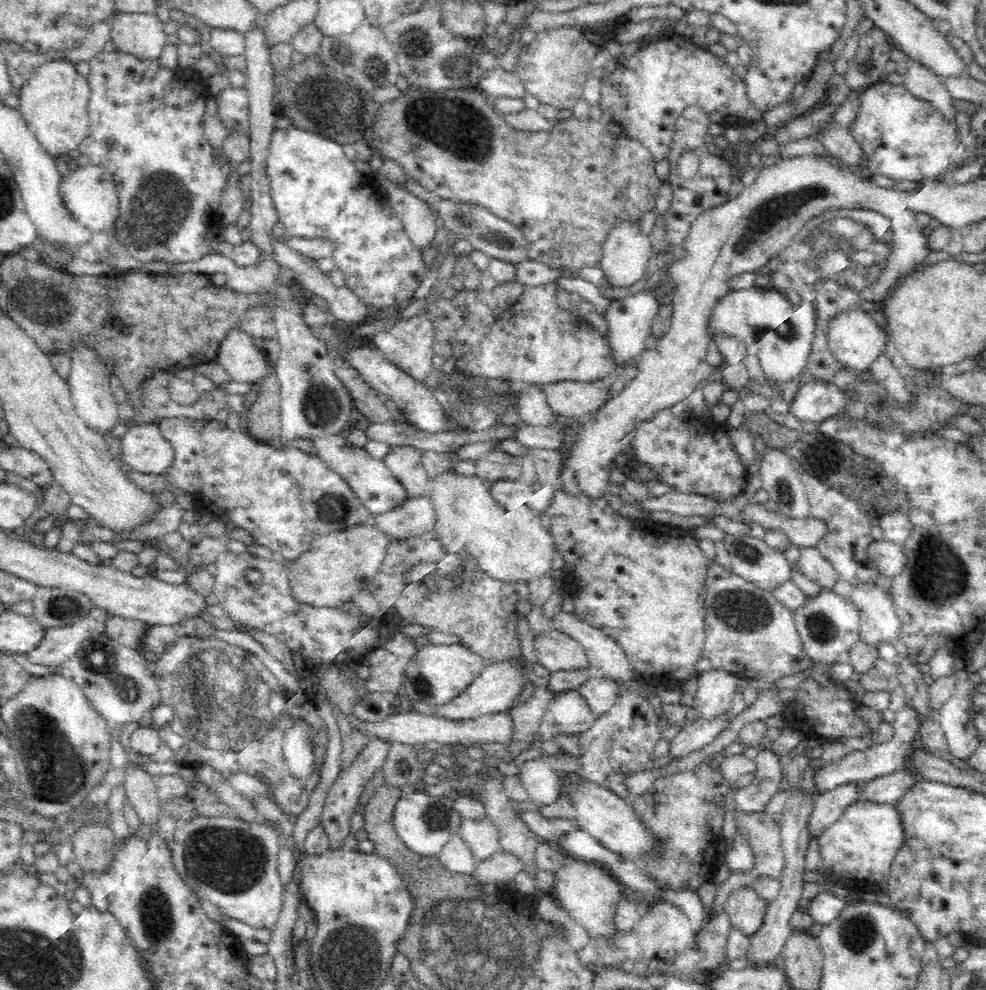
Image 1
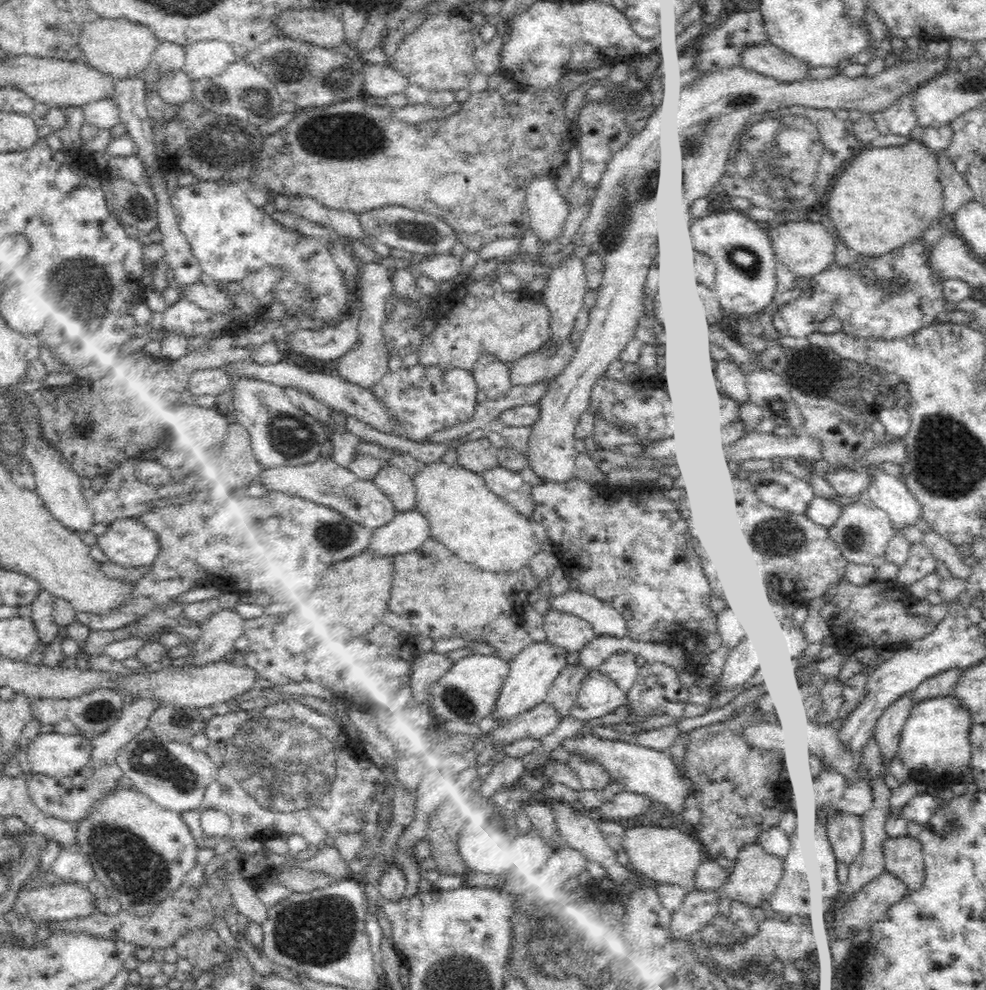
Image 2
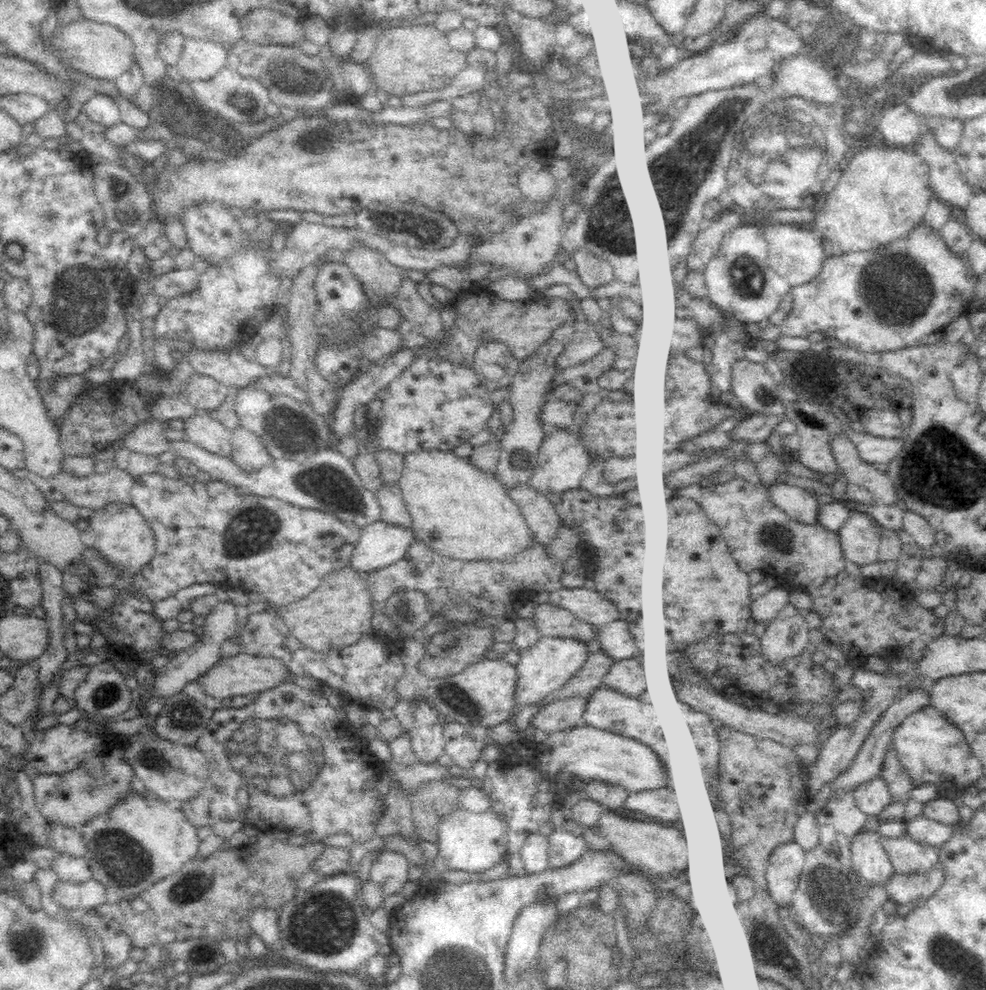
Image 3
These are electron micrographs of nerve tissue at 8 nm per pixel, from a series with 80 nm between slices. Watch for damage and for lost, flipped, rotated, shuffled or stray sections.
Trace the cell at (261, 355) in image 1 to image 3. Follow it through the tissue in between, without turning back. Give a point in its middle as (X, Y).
(202, 430)

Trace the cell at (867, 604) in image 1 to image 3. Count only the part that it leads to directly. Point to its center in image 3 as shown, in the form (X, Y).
(858, 473)

